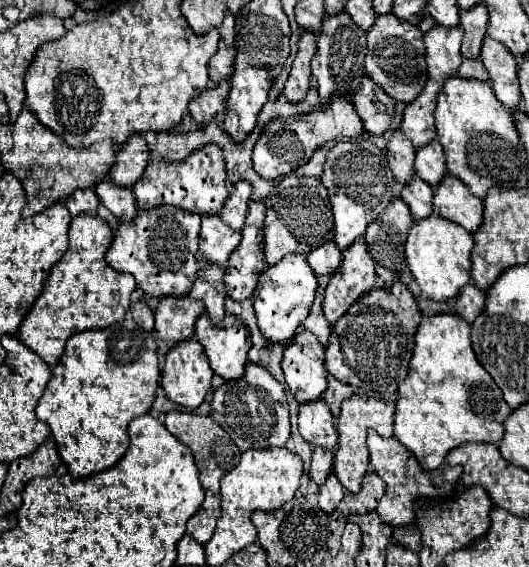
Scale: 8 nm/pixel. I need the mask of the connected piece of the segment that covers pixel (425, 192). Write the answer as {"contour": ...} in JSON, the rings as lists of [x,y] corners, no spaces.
{"contour":[[[417,176],[409,184],[405,184],[401,190],[401,198],[411,208],[411,214],[415,220],[431,216],[431,212],[433,212],[431,196],[433,196],[433,188]]]}

